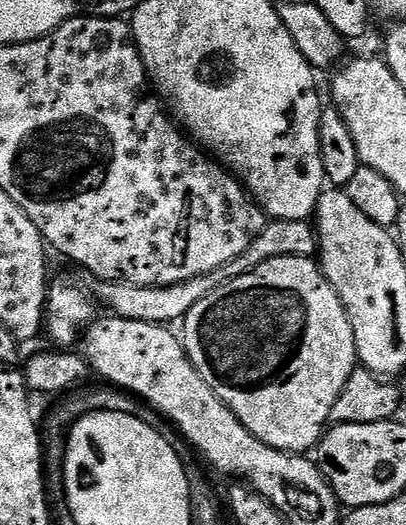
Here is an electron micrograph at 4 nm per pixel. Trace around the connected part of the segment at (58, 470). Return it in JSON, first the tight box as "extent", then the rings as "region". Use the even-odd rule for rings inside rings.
{"extent":[40,383,160,484],"region":[[[87,383],[85,386],[71,388],[69,392],[61,393],[58,400],[50,408],[50,413],[46,416],[46,421],[41,421],[40,435],[42,438],[42,451],[48,453],[50,461],[44,465],[44,479],[46,484],[58,484],[58,480],[64,480],[64,458],[66,457],[66,437],[70,435],[70,427],[80,418],[92,414],[93,412],[119,412],[140,418],[146,424],[157,425],[160,420],[159,413],[151,408],[149,404],[141,399],[135,398],[131,393],[113,386],[102,386],[106,388],[97,388],[96,385]]]}

